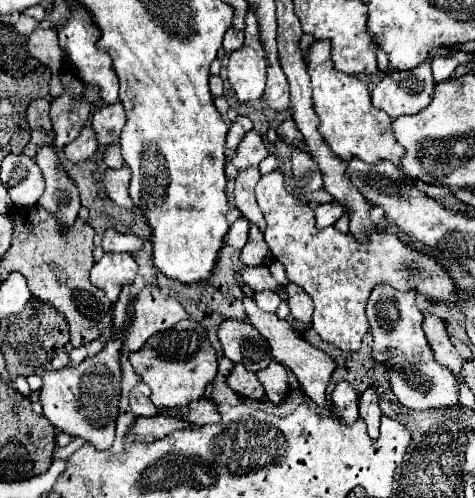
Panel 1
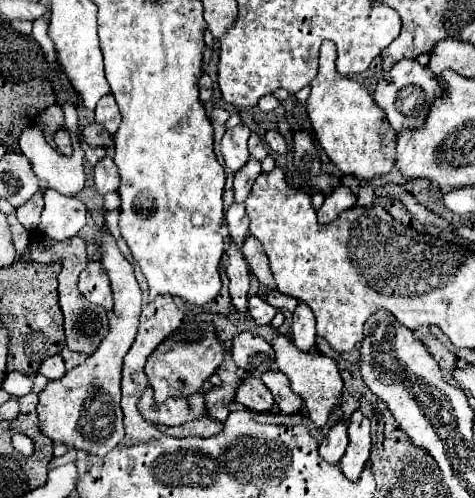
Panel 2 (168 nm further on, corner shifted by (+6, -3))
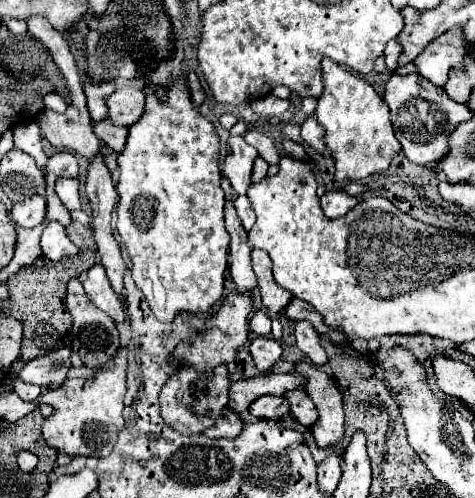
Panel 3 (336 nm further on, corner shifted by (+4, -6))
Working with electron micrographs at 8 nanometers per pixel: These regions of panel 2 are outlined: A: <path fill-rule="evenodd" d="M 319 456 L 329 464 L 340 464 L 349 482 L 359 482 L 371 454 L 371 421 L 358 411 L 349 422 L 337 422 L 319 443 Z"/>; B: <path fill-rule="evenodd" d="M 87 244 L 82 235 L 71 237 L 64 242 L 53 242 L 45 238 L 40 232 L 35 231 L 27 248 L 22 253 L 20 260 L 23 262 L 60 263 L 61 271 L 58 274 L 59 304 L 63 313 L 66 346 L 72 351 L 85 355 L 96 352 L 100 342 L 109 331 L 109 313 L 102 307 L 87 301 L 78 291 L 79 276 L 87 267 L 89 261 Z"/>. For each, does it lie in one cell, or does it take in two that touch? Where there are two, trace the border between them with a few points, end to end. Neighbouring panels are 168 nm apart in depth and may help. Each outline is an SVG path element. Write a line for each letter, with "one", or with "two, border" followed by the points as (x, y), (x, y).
A: two, border (347, 422), (348, 442), (339, 462)
B: one

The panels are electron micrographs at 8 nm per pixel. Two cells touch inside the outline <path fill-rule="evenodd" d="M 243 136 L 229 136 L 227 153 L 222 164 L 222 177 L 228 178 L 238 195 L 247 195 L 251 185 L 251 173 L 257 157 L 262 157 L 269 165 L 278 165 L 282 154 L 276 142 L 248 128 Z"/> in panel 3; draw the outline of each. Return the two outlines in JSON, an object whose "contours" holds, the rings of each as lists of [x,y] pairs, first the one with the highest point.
{"contours":[[[[253,127],[248,128],[248,131],[245,133],[246,134],[243,135],[244,139],[250,146],[253,146],[253,148],[258,151],[259,157],[266,160],[269,165],[279,164],[282,154],[277,142],[276,146],[274,146],[274,142],[272,142],[268,136],[256,132],[256,130],[253,130]]],[[[229,136],[227,153],[222,164],[222,177],[228,178],[238,195],[247,195],[251,173],[258,151],[250,146],[244,136]]]]}

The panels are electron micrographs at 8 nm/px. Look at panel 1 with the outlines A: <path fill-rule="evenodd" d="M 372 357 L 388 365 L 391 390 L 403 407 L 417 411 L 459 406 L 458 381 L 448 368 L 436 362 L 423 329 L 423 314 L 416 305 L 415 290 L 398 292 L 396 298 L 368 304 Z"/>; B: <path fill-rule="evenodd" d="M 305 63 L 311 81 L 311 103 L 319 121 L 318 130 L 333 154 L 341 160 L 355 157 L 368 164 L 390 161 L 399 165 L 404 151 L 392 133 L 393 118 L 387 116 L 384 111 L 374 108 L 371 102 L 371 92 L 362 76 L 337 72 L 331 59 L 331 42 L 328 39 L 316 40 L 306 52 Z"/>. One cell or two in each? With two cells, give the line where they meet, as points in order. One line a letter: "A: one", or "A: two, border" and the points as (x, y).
A: one
B: one

